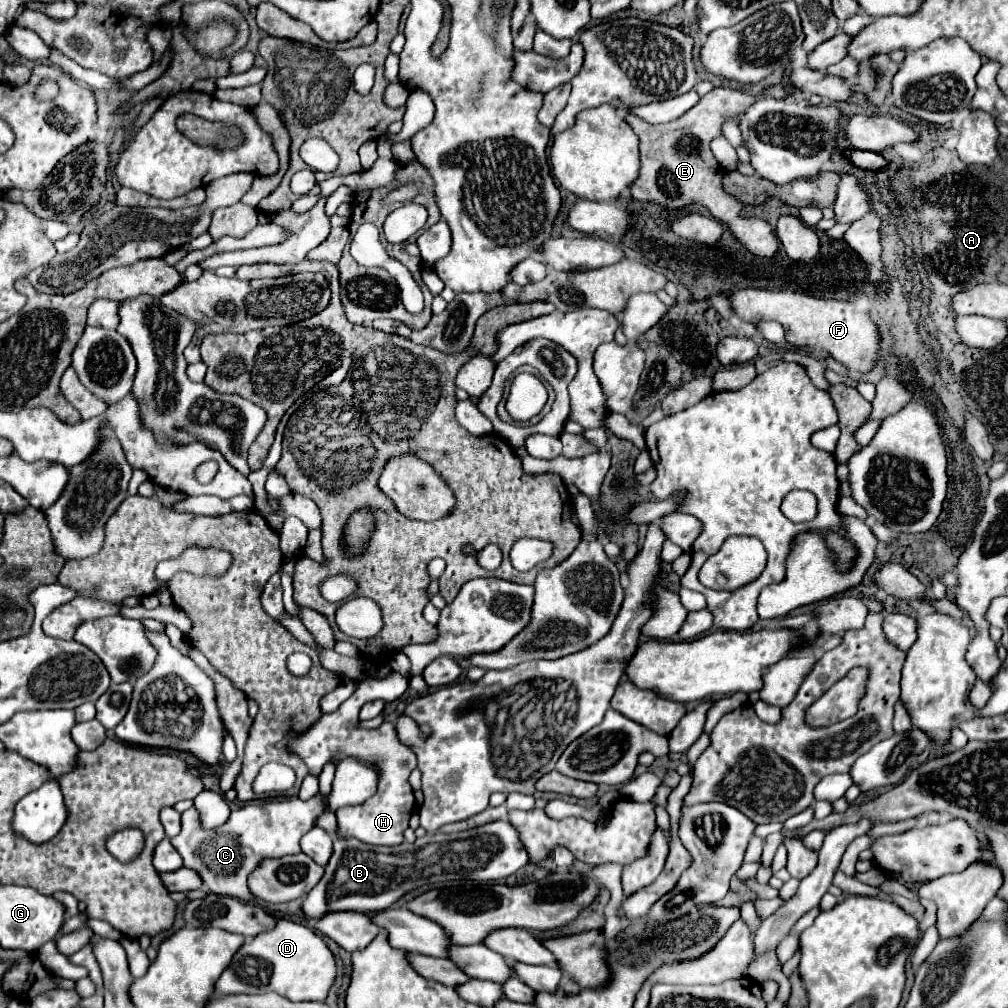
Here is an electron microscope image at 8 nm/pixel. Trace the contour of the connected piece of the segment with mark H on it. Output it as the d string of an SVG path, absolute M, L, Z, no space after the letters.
M390 671L382 679L364 679L360 681L356 693L346 699L334 713L322 713L318 721L302 733L290 729L286 737L278 743L280 749L286 749L288 753L300 757L314 777L322 773L322 767L326 763L332 761L334 765L338 765L346 757L354 757L360 759L360 763L372 763L372 767L376 767L378 791L362 805L346 805L336 809L340 837L354 837L368 845L400 845L404 841L404 831L408 829L408 821L414 809L414 795L408 777L412 769L416 769L416 755L400 743L400 739L396 737L396 725L390 721L384 721L376 729L358 727L358 711L360 703L377 699L391 702L400 698L406 689L408 679L396 671Z

